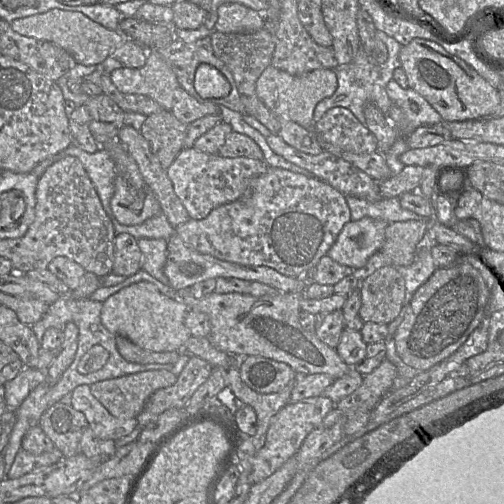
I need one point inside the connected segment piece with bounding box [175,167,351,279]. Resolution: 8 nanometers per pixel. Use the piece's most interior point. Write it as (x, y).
(287, 221)

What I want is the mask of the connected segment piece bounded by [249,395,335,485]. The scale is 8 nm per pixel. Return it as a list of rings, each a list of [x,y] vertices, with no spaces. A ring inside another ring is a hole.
[[[323,395],[288,403],[270,420],[264,446],[253,458],[250,484],[259,483],[278,470],[289,458],[295,456],[307,435],[315,429],[325,416],[335,407],[335,403]]]

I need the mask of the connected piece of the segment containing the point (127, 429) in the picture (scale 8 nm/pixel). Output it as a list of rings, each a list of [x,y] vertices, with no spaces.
[[[86,384],[72,391],[71,406],[84,414],[94,434],[101,439],[119,440],[129,435],[138,425],[136,418],[119,419],[111,415]]]

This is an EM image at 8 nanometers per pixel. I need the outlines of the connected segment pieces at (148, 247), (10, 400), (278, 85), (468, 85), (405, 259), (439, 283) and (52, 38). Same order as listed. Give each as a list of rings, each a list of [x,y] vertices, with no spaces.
[[[141,238],[137,240],[141,252],[141,269],[168,285],[168,279],[164,273],[167,260],[167,240],[161,238]]]
[[[24,367],[13,380],[4,384],[8,410],[16,410],[35,387],[46,381],[47,369]]]
[[[269,65],[256,81],[256,94],[275,114],[285,117],[306,129],[313,129],[314,109],[323,99],[334,94],[337,89],[335,70],[316,69],[301,75],[291,75],[273,65]]]
[[[415,38],[408,45],[402,46],[399,59],[407,75],[408,86],[422,95],[444,121],[493,119],[489,115],[500,104],[499,90],[438,43]]]
[[[425,219],[387,224],[382,253],[393,266],[410,266],[415,258],[419,242],[423,239],[430,222]]]
[[[472,251],[457,254],[455,264],[450,267],[437,267],[431,277],[414,293],[410,302],[411,312],[406,314],[396,329],[394,341],[399,357],[408,366],[426,371],[451,356],[481,324],[491,291],[497,281],[498,274],[492,264],[492,257],[485,259]]]
[[[51,9],[44,13],[15,19],[12,29],[27,37],[52,42],[66,50],[78,64],[91,66],[103,62],[124,40],[118,30],[110,30],[78,11]]]

